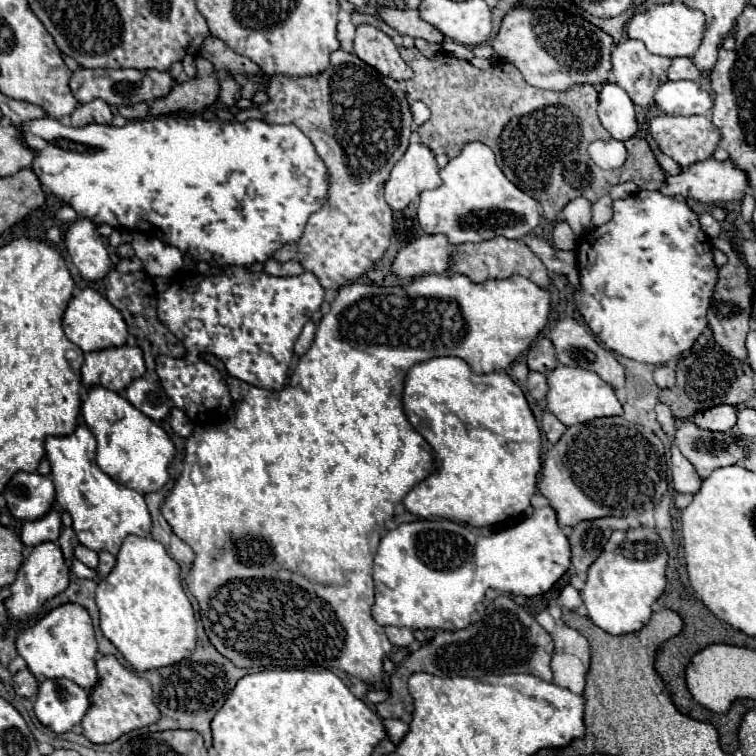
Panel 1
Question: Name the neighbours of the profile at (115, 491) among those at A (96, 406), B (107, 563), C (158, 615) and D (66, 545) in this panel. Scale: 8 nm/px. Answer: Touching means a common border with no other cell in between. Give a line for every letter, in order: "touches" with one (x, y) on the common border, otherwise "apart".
A: touches (103, 470)
B: touches (108, 552)
C: touches (127, 536)
D: touches (76, 534)

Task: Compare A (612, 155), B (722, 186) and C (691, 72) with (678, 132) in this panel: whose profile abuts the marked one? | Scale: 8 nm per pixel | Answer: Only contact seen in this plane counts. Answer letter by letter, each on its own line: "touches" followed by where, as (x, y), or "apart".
A: apart
B: touches (697, 162)
C: apart

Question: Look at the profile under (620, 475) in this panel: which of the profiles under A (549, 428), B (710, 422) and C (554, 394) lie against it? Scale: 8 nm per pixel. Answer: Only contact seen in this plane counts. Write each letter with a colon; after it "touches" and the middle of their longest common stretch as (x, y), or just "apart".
A: touches (559, 438)
B: apart
C: touches (594, 418)

